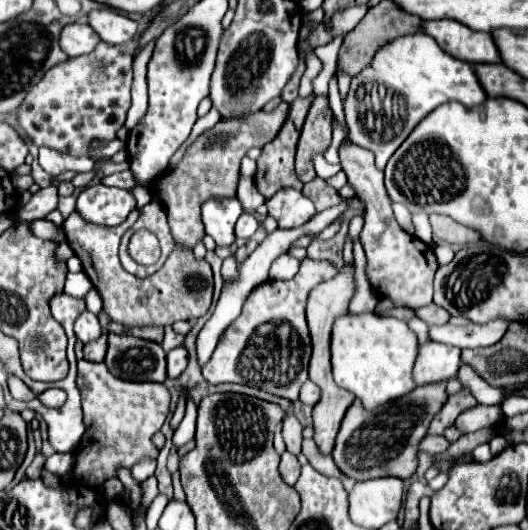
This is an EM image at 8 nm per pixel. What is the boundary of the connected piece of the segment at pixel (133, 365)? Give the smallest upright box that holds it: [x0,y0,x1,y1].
[108,336,166,382]

